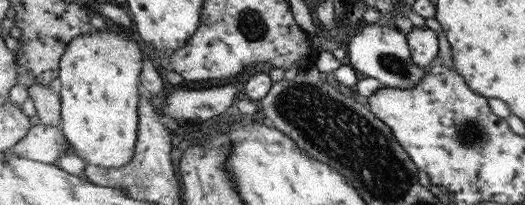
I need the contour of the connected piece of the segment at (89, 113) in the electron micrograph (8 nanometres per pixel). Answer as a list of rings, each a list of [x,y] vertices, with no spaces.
[[[119,31],[96,32],[76,38],[62,59],[58,81],[62,95],[63,125],[77,156],[99,167],[123,167],[133,161],[137,135],[139,74],[143,53],[131,37]]]

